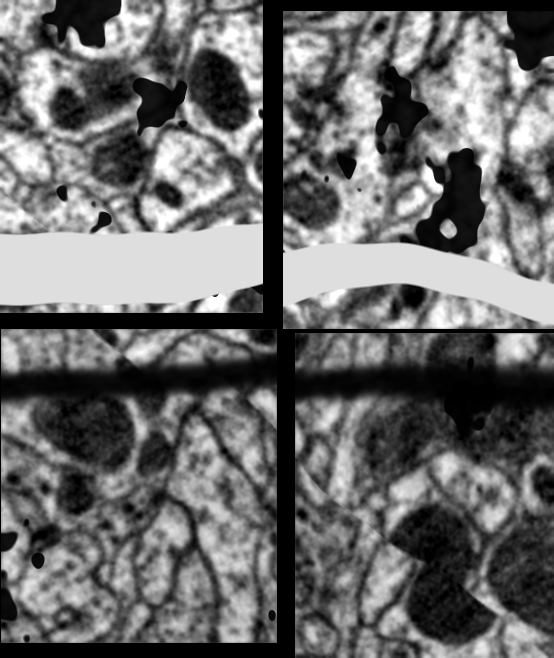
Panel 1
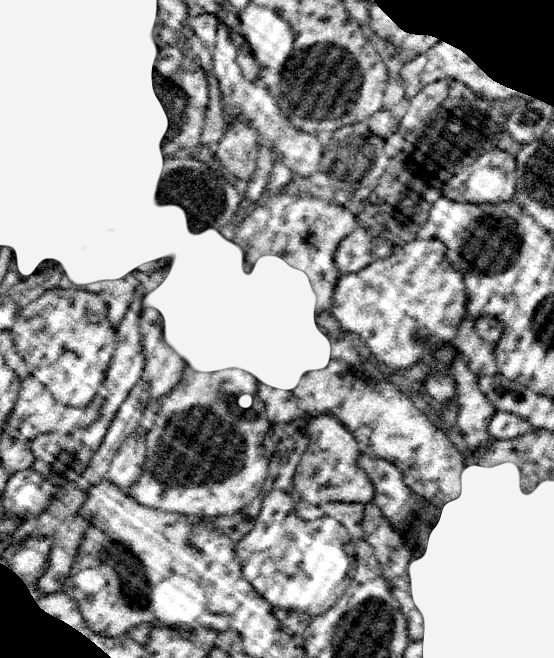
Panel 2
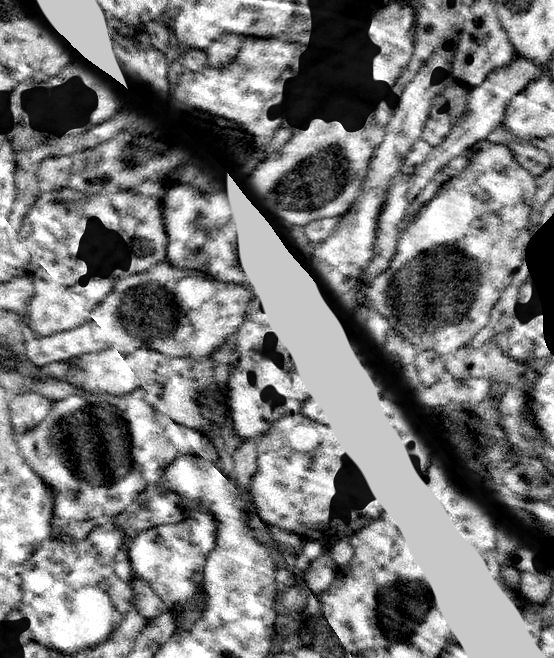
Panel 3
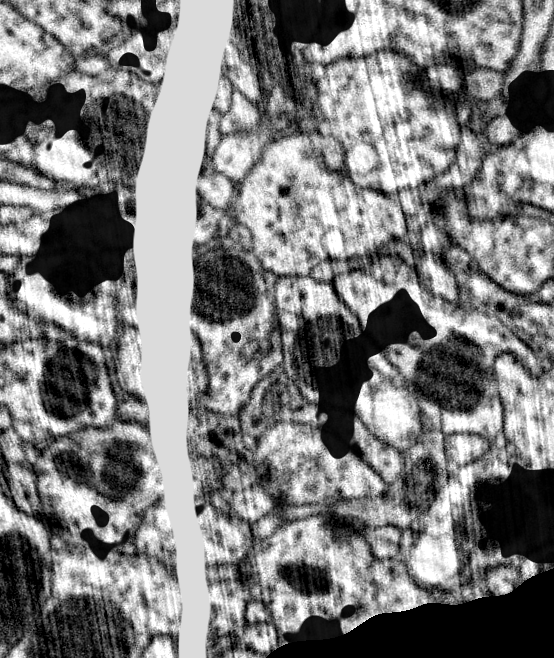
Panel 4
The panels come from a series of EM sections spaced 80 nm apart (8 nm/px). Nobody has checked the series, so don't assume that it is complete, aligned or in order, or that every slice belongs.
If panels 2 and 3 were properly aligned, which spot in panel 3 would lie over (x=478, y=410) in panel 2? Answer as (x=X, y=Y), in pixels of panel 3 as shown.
(x=308, y=634)

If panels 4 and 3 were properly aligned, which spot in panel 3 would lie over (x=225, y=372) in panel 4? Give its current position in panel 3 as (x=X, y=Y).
(x=198, y=204)

